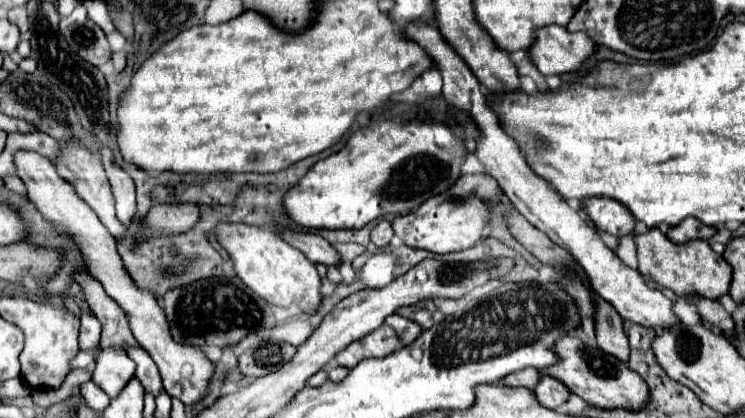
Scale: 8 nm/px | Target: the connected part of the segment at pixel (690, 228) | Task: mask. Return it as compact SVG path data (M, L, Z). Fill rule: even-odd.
M686 218L680 226L672 226L666 234L672 242L686 242L692 238L704 238L704 224L696 222L694 218Z

